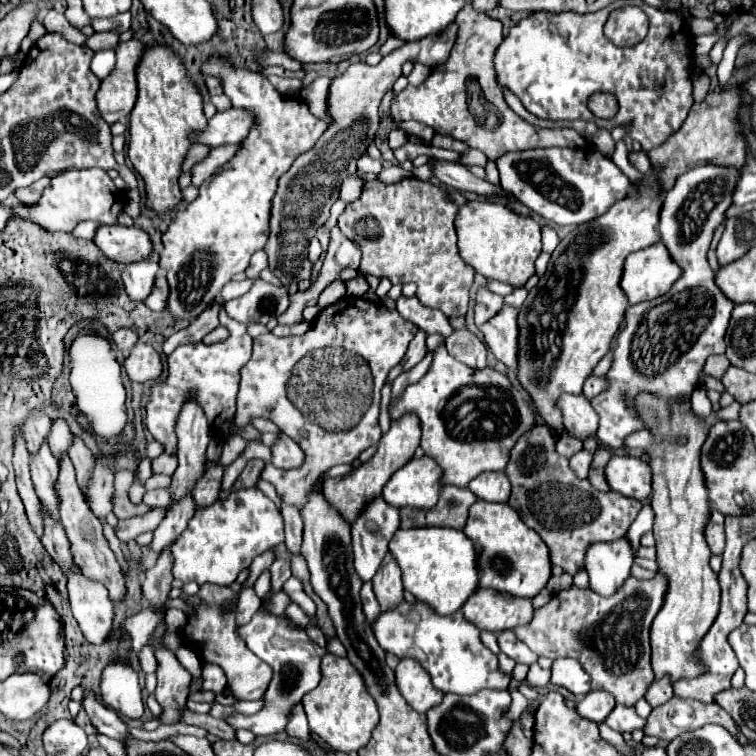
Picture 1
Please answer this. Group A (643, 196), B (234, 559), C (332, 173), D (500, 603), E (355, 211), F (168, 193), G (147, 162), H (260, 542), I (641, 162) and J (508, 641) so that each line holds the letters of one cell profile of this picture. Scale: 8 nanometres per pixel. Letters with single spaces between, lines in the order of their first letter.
A
B H
C
D
E
F G
I
J

